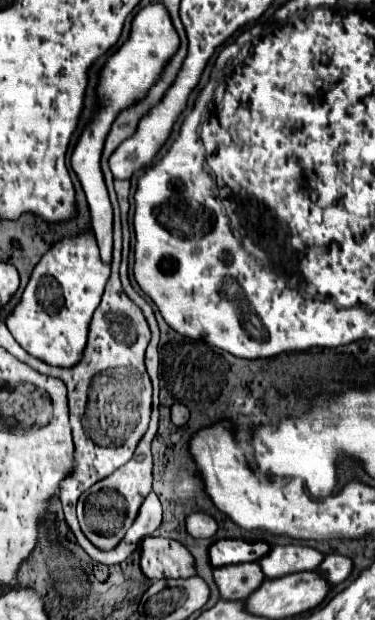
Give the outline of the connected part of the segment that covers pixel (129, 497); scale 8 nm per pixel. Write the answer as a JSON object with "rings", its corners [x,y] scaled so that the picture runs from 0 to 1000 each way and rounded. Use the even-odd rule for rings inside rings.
{"rings":[[[381,703],[365,716],[355,739],[307,758],[296,768],[264,774],[237,790],[227,790],[205,810],[205,835],[216,845],[221,861],[259,881],[259,884],[301,884],[355,845],[387,800],[403,794],[403,710],[413,703]],[[339,826],[339,832],[312,832]]]}

